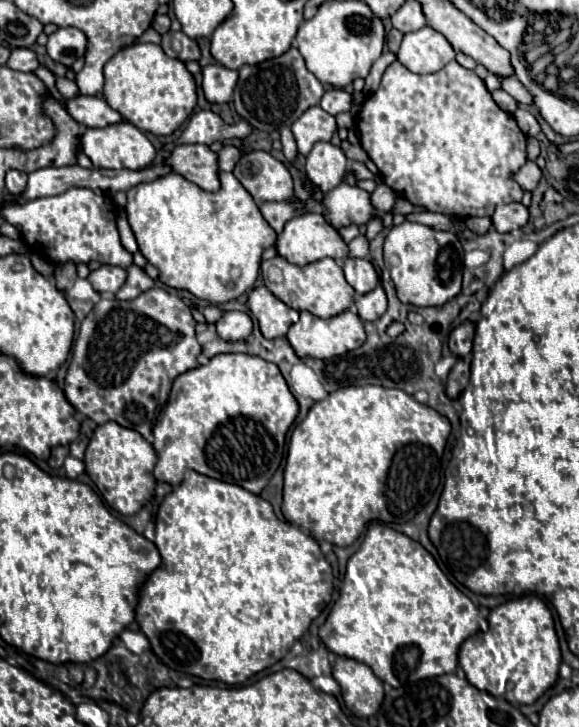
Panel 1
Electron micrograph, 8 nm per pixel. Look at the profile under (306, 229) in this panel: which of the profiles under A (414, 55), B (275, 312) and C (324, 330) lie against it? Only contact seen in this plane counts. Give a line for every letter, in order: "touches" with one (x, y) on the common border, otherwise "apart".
A: apart
B: apart
C: apart

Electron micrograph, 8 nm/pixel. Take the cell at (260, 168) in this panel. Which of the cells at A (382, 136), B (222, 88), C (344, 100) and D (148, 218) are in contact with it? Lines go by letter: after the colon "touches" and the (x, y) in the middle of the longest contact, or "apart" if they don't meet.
A: apart
B: apart
C: apart
D: touches (245, 189)

